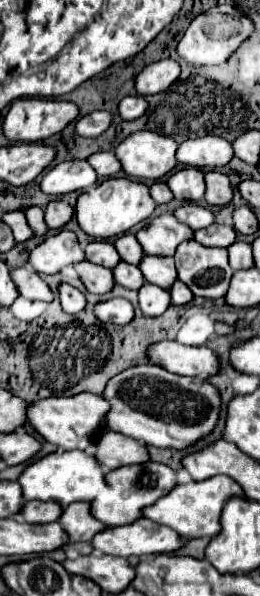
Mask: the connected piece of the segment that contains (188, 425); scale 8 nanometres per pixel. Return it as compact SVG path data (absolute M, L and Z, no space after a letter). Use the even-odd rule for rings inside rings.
M149 364L133 366L113 376L103 392L103 398L113 406L107 418L109 430L157 448L191 448L195 442L207 438L215 430L221 414L221 394L213 384L177 376L161 366Z

